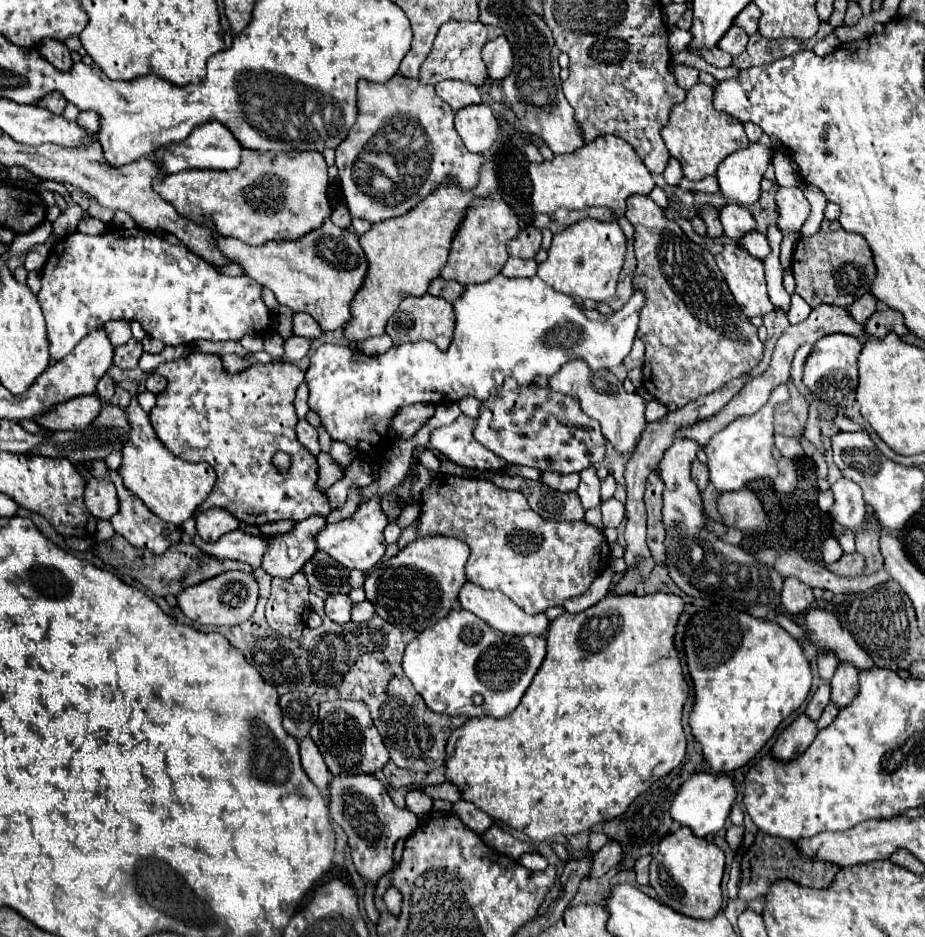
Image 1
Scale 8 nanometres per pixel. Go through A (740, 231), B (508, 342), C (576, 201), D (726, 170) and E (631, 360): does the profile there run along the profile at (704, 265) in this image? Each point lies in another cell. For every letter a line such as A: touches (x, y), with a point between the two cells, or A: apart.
A: apart
B: touches (640, 309)
C: touches (629, 196)
D: apart
E: touches (644, 350)

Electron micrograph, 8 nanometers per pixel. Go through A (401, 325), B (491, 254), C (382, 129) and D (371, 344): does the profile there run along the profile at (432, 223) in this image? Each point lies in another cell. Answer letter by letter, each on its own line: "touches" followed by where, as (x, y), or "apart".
A: touches (398, 307)
B: touches (458, 227)
C: touches (434, 191)
D: touches (372, 336)

